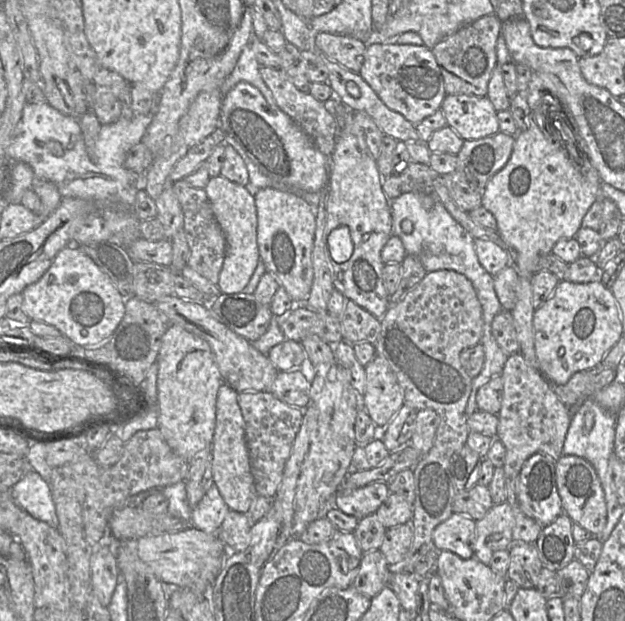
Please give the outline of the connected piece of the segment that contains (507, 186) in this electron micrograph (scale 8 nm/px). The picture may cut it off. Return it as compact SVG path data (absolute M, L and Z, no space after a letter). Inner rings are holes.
M547 109L542 114L542 130L531 118L529 128L515 135L513 150L508 162L488 181L482 193L482 202L496 219L497 233L508 249L515 253L515 270L518 274L517 296L511 313L514 319L519 353L525 361L538 369L535 347L532 277L539 272L540 259L550 254L560 239L574 238L582 227L589 208L598 200L598 187L593 187L576 170L566 157L548 141Z

